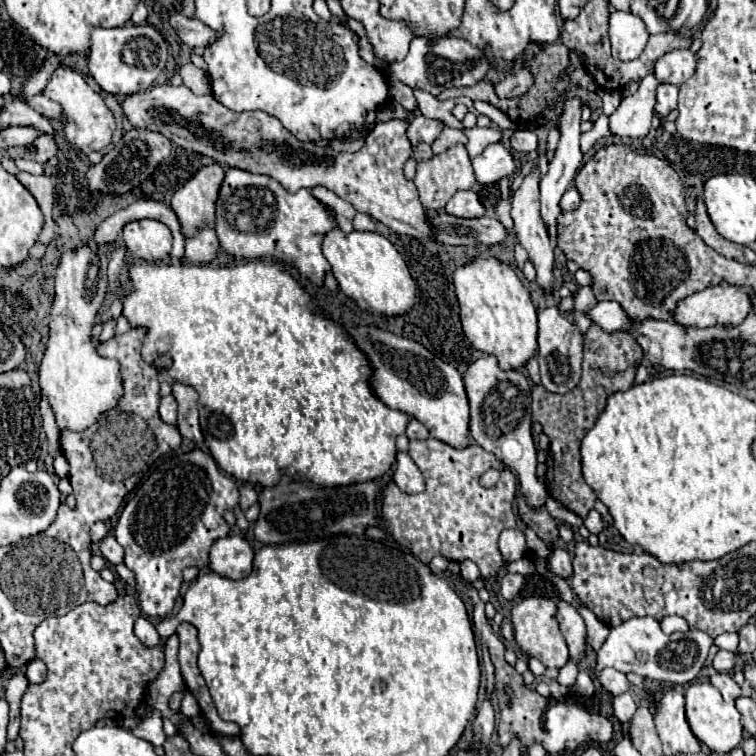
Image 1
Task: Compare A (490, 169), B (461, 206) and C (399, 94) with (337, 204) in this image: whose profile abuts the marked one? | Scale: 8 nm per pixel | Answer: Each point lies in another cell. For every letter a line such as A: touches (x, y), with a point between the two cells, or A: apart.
A: apart
B: apart
C: apart

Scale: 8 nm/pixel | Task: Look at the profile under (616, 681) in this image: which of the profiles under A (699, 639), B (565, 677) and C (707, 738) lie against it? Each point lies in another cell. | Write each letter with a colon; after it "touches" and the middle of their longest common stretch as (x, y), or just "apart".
A: touches (604, 668)
B: apart
C: apart

